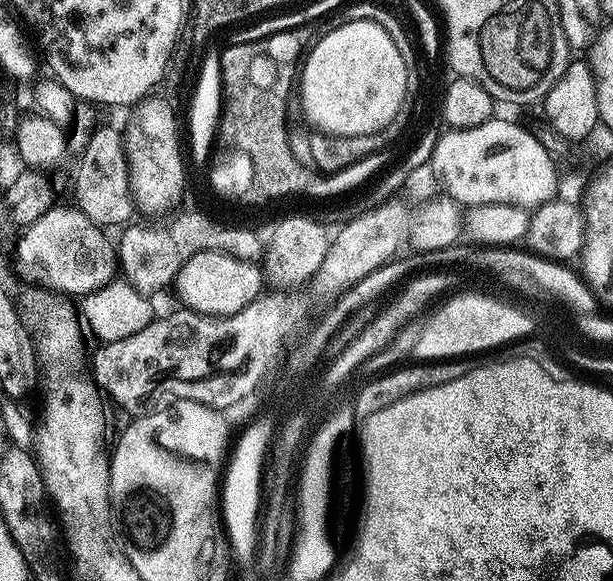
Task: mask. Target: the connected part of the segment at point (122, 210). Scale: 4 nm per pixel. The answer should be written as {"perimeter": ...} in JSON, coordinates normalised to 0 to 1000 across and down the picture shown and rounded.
{"perimeter":[[[163,219],[144,239],[131,282],[124,287],[122,351],[147,380],[162,391],[181,394],[207,386],[219,365],[215,312],[209,301],[209,262],[206,239],[189,219]]]}

